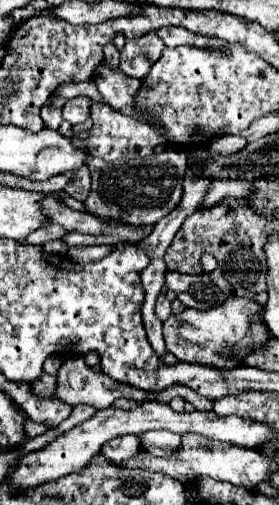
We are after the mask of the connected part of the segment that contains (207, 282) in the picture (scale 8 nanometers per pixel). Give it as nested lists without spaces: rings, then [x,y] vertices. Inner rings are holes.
[[[168,270],[164,288],[172,290],[184,306],[190,306],[196,310],[208,310],[226,300],[224,292],[220,292],[220,288],[212,284],[208,274],[192,276],[192,274],[180,274],[180,272]]]

